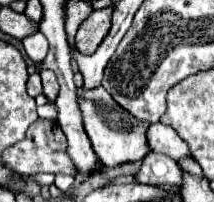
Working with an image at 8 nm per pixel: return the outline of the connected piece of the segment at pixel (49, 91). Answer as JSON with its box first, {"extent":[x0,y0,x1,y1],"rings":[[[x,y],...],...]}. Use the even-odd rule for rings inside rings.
{"extent":[41,69,59,101],"rings":[[[43,69],[43,71],[41,71],[41,79],[43,79],[43,95],[45,95],[49,101],[55,101],[57,93],[59,93],[59,83],[57,83],[55,73],[51,73],[49,69]]]}

